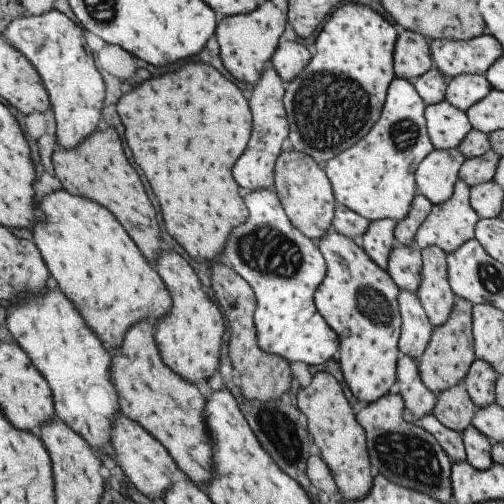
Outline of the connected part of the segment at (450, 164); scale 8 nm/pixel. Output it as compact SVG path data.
M459 147L434 149L415 170L417 192L426 196L434 205L442 204L452 196L460 167L465 160Z

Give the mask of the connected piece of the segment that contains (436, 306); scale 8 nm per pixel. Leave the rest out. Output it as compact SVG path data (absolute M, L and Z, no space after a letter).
M432 245L421 249L421 259L421 283L416 293L435 328L449 319L456 296L449 283L447 254Z

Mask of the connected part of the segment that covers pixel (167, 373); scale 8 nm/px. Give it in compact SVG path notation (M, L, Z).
M136 323L127 331L122 348L108 350L114 354L111 377L119 396L120 410L166 447L183 476L190 476L194 484L206 484L214 476L214 462L210 456L212 438L205 421L205 397L196 385L168 368L160 356L155 333L154 323Z

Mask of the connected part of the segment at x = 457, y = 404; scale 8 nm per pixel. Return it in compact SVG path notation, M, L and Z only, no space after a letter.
M460 382L438 393L433 413L444 426L462 433L471 425L477 409L478 406L471 399L465 385Z

